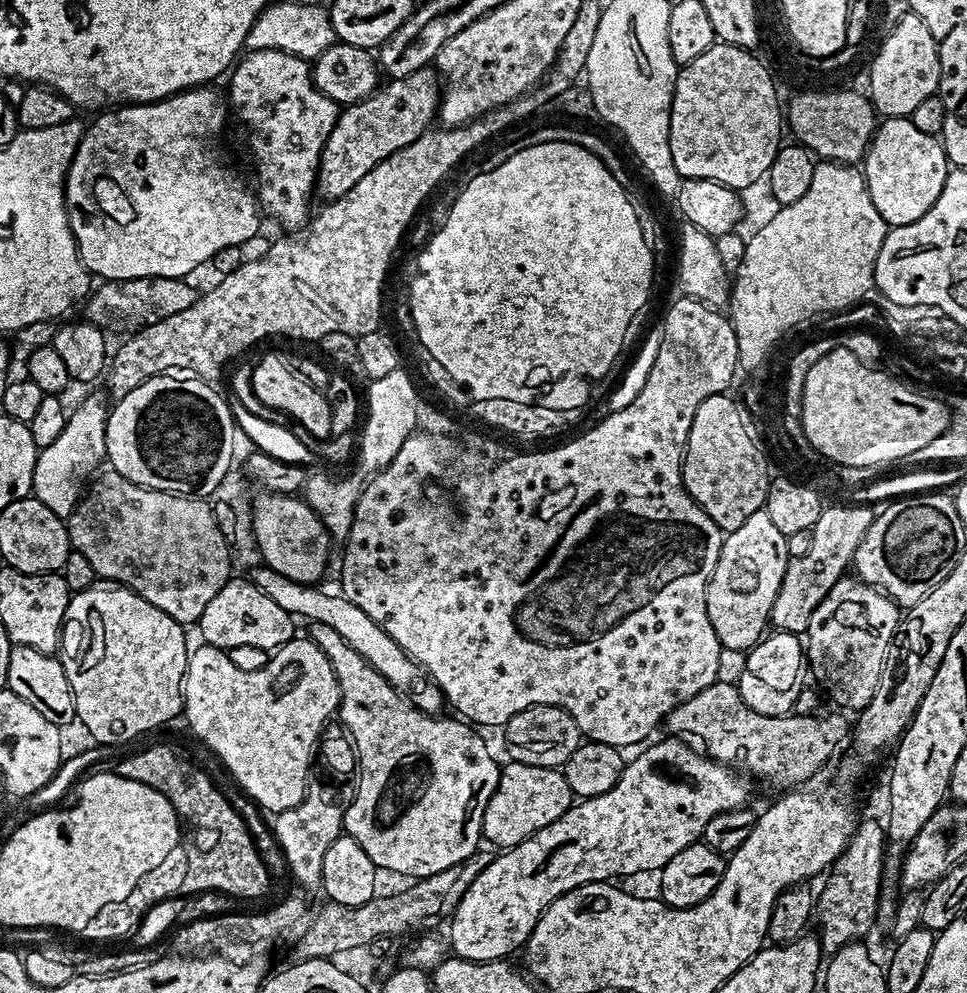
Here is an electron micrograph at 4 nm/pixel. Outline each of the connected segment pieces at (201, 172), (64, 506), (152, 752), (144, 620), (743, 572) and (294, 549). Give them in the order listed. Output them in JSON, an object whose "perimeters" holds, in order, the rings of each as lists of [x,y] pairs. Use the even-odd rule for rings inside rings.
{"perimeters":[[[[212,86],[187,88],[185,92],[167,96],[165,100],[155,100],[152,104],[116,106],[111,110],[101,111],[97,115],[100,117],[92,125],[89,123],[85,127],[84,136],[64,175],[64,205],[68,211],[68,225],[76,239],[76,249],[80,252],[80,260],[93,277],[101,276],[99,279],[104,282],[154,276],[175,280],[188,278],[195,268],[202,267],[211,256],[228,248],[239,248],[250,238],[259,235],[262,214],[255,191],[234,169],[224,164],[220,156],[218,138],[226,122],[228,108],[223,95],[219,95],[214,89]]],[[[103,391],[100,392],[86,397],[76,409],[68,412],[62,434],[58,434],[58,439],[50,442],[50,446],[39,449],[36,458],[31,495],[62,518],[72,515],[86,491],[86,485],[97,475],[96,467],[106,460],[106,422],[110,400]]],[[[152,744],[149,748],[144,748],[141,752],[136,752],[133,756],[118,761],[117,764],[114,764],[114,771],[122,778],[134,778],[134,782],[142,782],[146,786],[166,794],[166,798],[174,806],[177,816],[190,824],[194,862],[184,888],[185,893],[224,892],[227,896],[235,896],[244,901],[256,900],[267,888],[270,888],[268,871],[258,854],[256,843],[252,841],[252,835],[248,833],[244,819],[234,810],[231,799],[220,793],[219,786],[202,769],[195,768],[188,760],[183,760],[170,745]]],[[[97,578],[92,585],[81,592],[71,593],[66,614],[64,615],[64,624],[60,627],[60,647],[58,649],[58,659],[66,670],[66,678],[70,682],[72,697],[76,703],[76,720],[84,723],[84,728],[93,736],[95,743],[100,746],[109,746],[108,744],[124,744],[127,740],[132,740],[135,736],[140,736],[143,732],[152,732],[155,728],[160,728],[163,724],[171,722],[175,716],[181,715],[184,707],[184,675],[188,665],[188,653],[190,643],[184,637],[186,632],[185,625],[178,623],[170,614],[163,610],[158,610],[158,606],[150,606],[146,598],[134,594],[126,585],[119,584],[113,580],[102,580]]],[[[766,511],[750,514],[738,530],[725,535],[706,590],[706,614],[710,614],[710,626],[718,634],[721,649],[747,653],[761,641],[769,627],[774,598],[778,598],[778,586],[782,586],[789,559],[788,537],[774,526]]],[[[265,491],[259,495],[252,504],[252,532],[264,559],[261,561],[294,582],[316,584],[328,568],[328,528],[308,501],[299,495],[280,496],[276,492]]]]}

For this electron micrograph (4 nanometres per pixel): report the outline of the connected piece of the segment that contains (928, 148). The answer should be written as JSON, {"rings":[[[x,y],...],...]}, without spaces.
{"rings":[[[889,116],[879,121],[878,127],[872,134],[872,140],[868,144],[868,150],[864,153],[862,161],[864,181],[870,190],[870,198],[874,206],[878,206],[878,214],[882,214],[884,223],[897,228],[906,226],[910,222],[918,222],[930,206],[942,194],[942,186],[946,182],[950,165],[948,156],[944,153],[944,145],[939,139],[930,134],[922,134],[918,126],[907,116]]]}

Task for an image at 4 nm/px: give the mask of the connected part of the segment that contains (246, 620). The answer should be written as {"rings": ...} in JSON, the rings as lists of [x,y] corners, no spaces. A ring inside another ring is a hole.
{"rings":[[[229,578],[222,586],[222,590],[218,590],[218,594],[214,594],[214,598],[210,598],[206,610],[202,610],[198,621],[199,639],[205,644],[225,650],[233,650],[232,648],[268,648],[267,650],[275,650],[281,648],[286,642],[290,642],[297,635],[297,621],[293,616],[286,610],[282,610],[282,606],[276,605],[266,594],[262,594],[262,590],[258,590],[258,586],[254,586],[251,579],[236,579]]]}

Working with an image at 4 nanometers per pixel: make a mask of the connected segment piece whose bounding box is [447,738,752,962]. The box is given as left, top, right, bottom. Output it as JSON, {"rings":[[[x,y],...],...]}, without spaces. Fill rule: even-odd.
{"rings":[[[667,739],[660,740],[657,744],[649,743],[647,747],[640,750],[645,750],[645,752],[638,753],[633,760],[629,759],[624,765],[624,773],[620,776],[620,781],[614,786],[610,786],[610,790],[606,790],[606,794],[590,796],[573,803],[572,807],[566,810],[566,814],[562,818],[558,818],[558,822],[550,822],[550,826],[538,830],[533,836],[526,838],[518,846],[493,855],[492,861],[486,866],[486,870],[482,870],[482,874],[478,874],[478,878],[474,878],[474,882],[470,882],[462,902],[458,902],[456,911],[450,917],[450,923],[447,925],[447,928],[449,927],[449,937],[447,936],[447,939],[450,941],[451,951],[463,960],[473,960],[474,962],[502,960],[511,957],[511,952],[519,953],[523,949],[534,930],[534,926],[539,922],[540,915],[562,894],[574,890],[578,886],[593,884],[595,880],[612,882],[617,879],[615,876],[636,876],[639,872],[659,873],[660,869],[666,866],[666,862],[670,862],[670,858],[674,858],[674,854],[679,854],[681,850],[686,850],[686,846],[697,843],[703,837],[706,824],[710,822],[710,818],[714,818],[720,812],[729,812],[735,808],[743,808],[749,803],[748,795],[751,794],[752,788],[748,785],[750,780],[747,775],[733,770],[727,764],[719,764],[711,756],[704,755],[703,752],[697,750],[691,743],[685,742],[683,739]]]}

